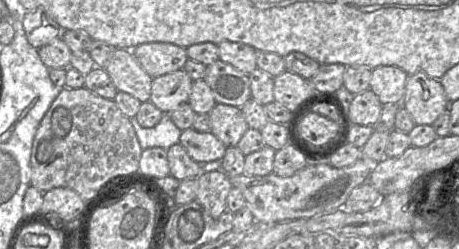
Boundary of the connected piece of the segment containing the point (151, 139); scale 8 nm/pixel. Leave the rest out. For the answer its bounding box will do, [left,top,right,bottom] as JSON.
[129,113,182,150]

